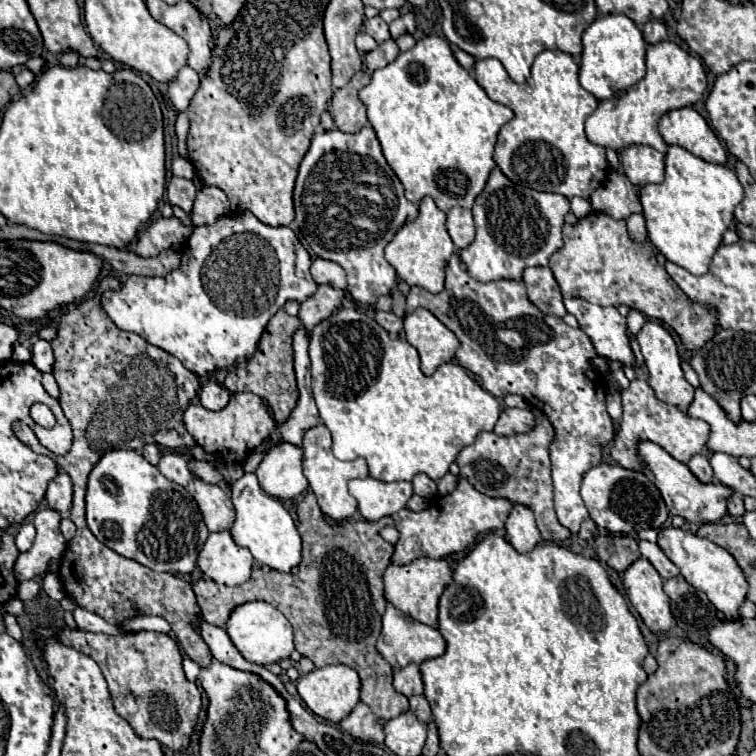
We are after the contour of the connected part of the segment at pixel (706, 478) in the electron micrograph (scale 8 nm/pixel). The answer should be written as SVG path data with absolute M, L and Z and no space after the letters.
M696 454L696 456L692 456L690 462L688 462L686 466L690 468L690 472L692 472L700 482L708 484L708 482L714 480L714 472L712 472L710 462L708 462L708 458L706 458L704 454Z

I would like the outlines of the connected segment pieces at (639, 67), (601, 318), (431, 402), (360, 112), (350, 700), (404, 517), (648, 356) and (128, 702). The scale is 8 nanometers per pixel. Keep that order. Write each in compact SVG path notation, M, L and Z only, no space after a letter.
M624 14L598 16L582 34L582 62L580 62L580 84L596 100L608 100L620 90L630 88L646 74L644 52L646 44L638 26Z
M566 298L564 306L578 320L600 356L622 366L634 366L634 354L626 338L626 318L614 306L596 306L582 298Z
M338 308L314 328L310 336L310 362L312 394L320 418L332 434L334 456L338 460L362 456L368 462L370 476L382 482L410 482L420 472L440 480L458 452L472 444L480 432L492 430L500 416L498 400L478 386L466 368L450 362L439 366L432 376L424 376L418 352L406 340L390 338L372 316L358 308Z
M360 70L352 76L352 80L346 88L334 92L334 96L330 100L330 114L332 114L338 130L342 130L346 134L354 134L362 126L368 126L366 108L358 98L360 88L364 88L368 82L370 82L370 74L366 70Z
M334 664L334 666L324 666L318 668L298 680L298 694L304 700L304 704L320 718L328 722L342 722L358 704L360 696L360 678L358 674L344 664Z
M464 478L458 480L456 490L442 498L430 500L430 506L422 512L410 512L402 508L396 512L394 526L400 532L398 542L394 544L394 554L390 558L392 564L404 566L416 558L446 558L448 554L462 552L470 548L480 536L488 532L504 530L504 522L512 510L512 502L504 498L488 498L472 488L472 484Z
M650 318L642 326L642 330L638 332L636 340L640 344L644 364L648 368L648 384L652 386L656 396L660 400L664 400L666 404L672 404L672 406L678 406L680 410L686 410L690 406L692 398L694 398L694 388L684 378L684 372L680 368L680 354L678 354L678 348L676 348L676 342L674 342L672 334L662 326L662 322Z
M64 628L60 642L96 660L108 682L116 712L128 720L140 738L154 738L170 750L184 752L188 748L202 710L202 696L196 684L186 680L180 648L170 636L146 630L130 636L108 636Z

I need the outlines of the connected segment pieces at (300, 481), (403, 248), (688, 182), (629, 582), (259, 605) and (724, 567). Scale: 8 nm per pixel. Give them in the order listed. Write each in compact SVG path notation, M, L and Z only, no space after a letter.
M288 442L274 446L262 458L256 476L262 490L274 498L290 500L300 496L308 488L302 474L302 448Z
M424 198L420 202L418 218L402 226L392 242L386 246L386 260L392 264L396 274L410 286L420 286L432 294L438 294L444 288L444 268L454 251L455 246L446 230L446 214L436 206L432 198Z
M668 146L666 178L662 184L638 188L644 206L644 218L650 242L674 264L700 276L722 242L722 234L734 224L734 208L742 200L744 190L724 164L710 164L682 146Z
M638 558L624 572L626 596L652 632L666 632L674 620L662 584L662 576L654 572L654 566L646 558Z
M248 602L238 606L228 622L226 622L226 632L232 640L232 644L240 650L240 654L254 664L266 666L266 664L274 664L282 658L290 658L292 650L294 650L294 634L292 634L292 624L286 620L286 616L276 610L274 606L266 604L266 602Z
M672 526L662 528L658 532L658 546L680 568L686 582L690 582L694 588L698 588L710 598L710 602L724 614L726 622L732 622L734 618L738 618L738 610L748 594L748 580L742 568L738 568L738 562L730 552L712 544L710 540L698 538L692 532L686 532L682 528L672 528Z

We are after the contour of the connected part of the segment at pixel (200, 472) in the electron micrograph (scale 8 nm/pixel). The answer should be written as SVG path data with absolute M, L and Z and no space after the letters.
M190 460L188 466L190 466L192 474L198 476L198 478L202 478L204 482L210 482L210 484L216 484L220 488L226 488L226 480L222 478L222 474L212 464L200 462L200 460Z

